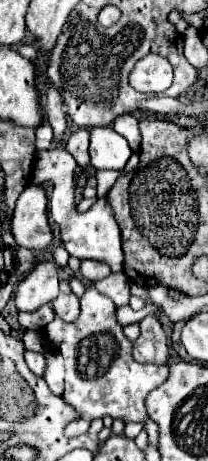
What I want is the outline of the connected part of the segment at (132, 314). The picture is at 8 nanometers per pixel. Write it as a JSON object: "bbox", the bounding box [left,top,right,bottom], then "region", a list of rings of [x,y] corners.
{"bbox":[117,304,159,326],"region":[[[153,304],[153,308],[143,308],[139,312],[135,312],[131,306],[123,306],[123,308],[117,308],[117,322],[121,326],[127,326],[127,324],[133,324],[133,322],[139,322],[141,318],[149,316],[149,314],[155,314],[155,308],[159,308],[157,304]]]}

